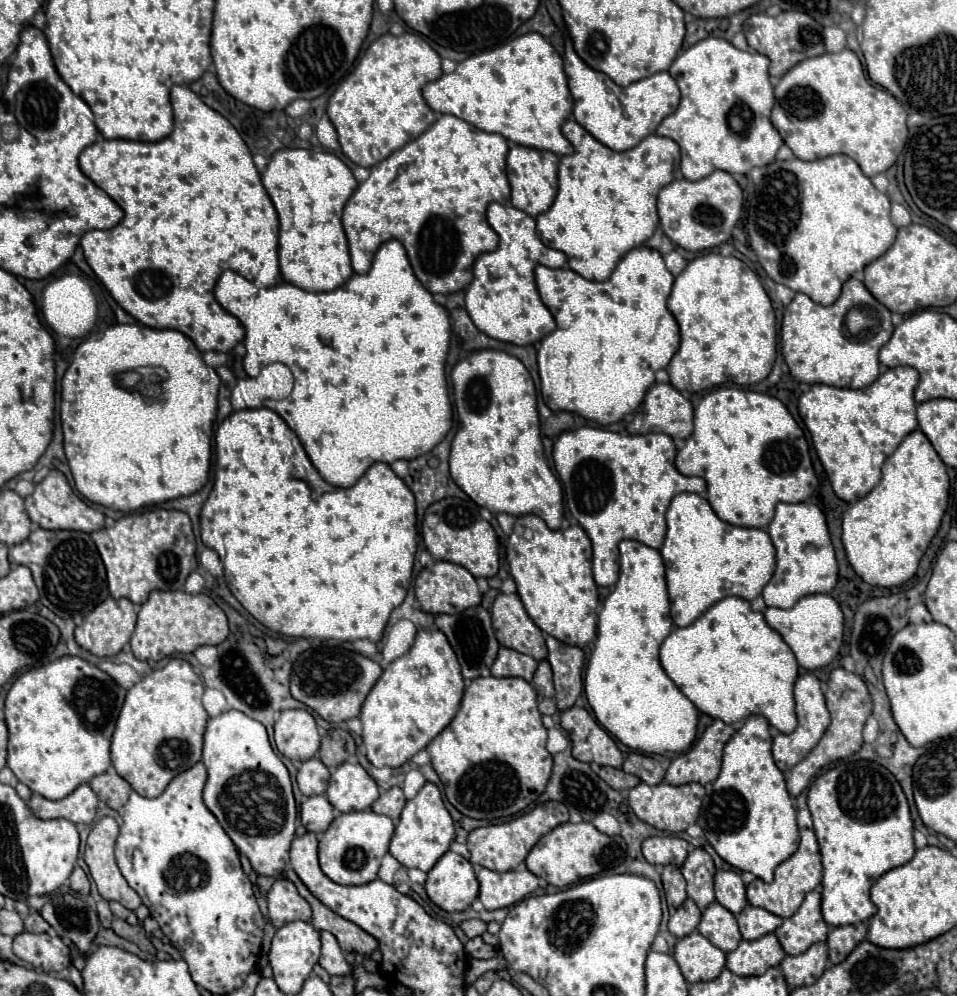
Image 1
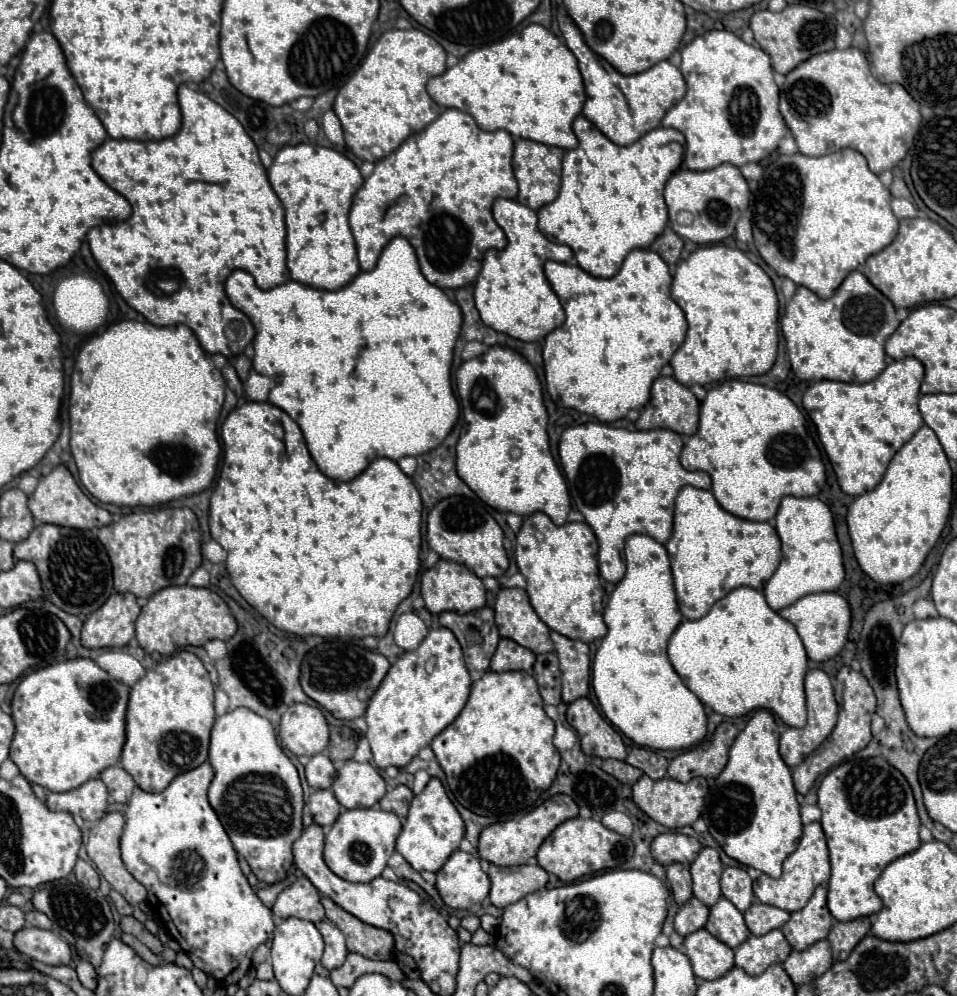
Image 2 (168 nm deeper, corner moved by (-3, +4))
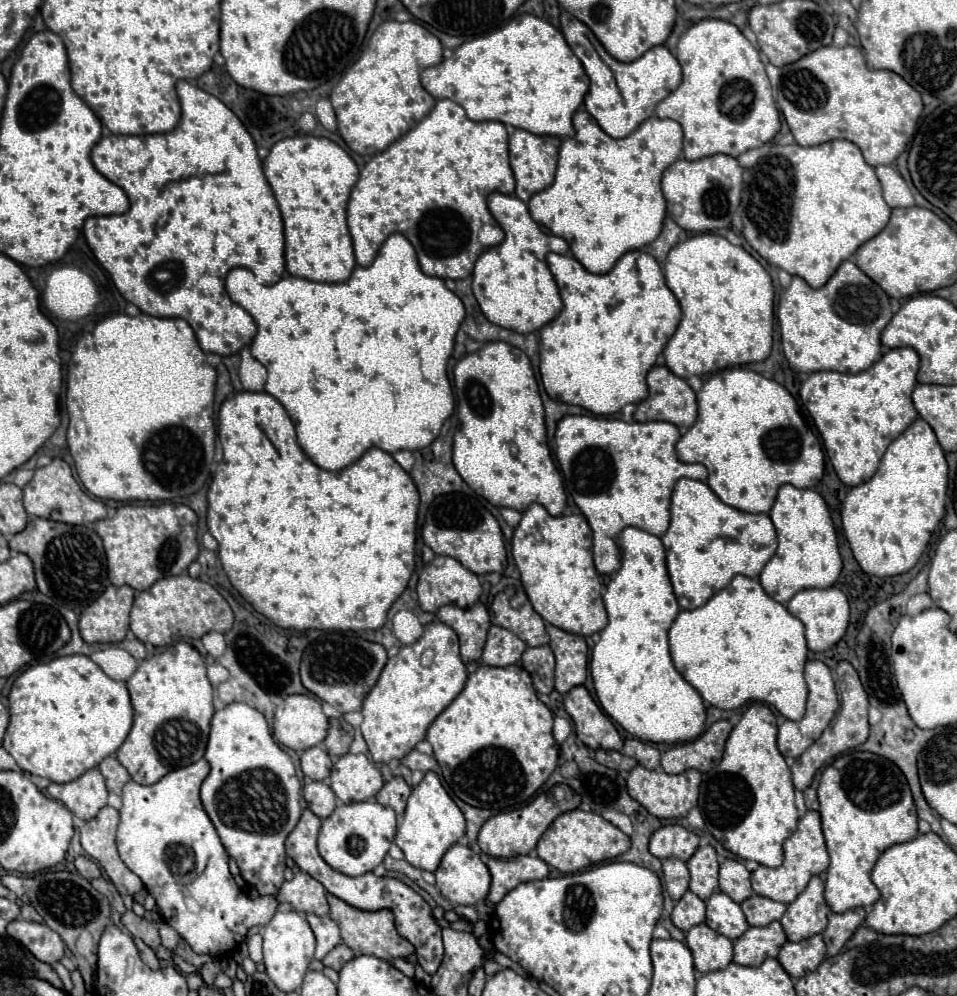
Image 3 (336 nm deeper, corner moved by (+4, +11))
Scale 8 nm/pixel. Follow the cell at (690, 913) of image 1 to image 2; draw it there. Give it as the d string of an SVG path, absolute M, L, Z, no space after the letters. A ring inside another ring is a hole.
M692 897L686 905L680 907L678 915L674 917L674 929L678 935L686 937L698 929L702 929L708 921L708 907L698 901L696 897Z

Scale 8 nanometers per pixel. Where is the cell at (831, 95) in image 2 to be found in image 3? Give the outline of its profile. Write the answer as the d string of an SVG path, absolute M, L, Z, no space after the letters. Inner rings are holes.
M825 46L785 66L775 102L797 144L817 146L843 138L857 144L871 166L895 162L911 142L923 112L923 100L915 88L895 72L869 70L855 46Z

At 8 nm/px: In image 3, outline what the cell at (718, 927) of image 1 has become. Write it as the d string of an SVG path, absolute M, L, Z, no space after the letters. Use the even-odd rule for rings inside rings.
M715 892L707 900L707 920L709 928L715 932L721 932L723 936L735 940L739 938L747 928L747 920L743 918L743 910L737 902L733 902L725 892Z

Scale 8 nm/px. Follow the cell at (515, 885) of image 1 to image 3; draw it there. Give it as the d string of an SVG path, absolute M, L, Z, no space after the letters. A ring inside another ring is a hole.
M517 856L517 858L489 858L487 862L491 872L491 890L489 890L489 902L497 904L503 900L507 892L511 892L517 884L527 880L539 880L549 874L549 866L539 856Z

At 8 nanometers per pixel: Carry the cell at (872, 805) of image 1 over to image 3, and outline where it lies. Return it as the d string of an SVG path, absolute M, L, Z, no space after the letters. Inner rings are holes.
M849 752L839 758L835 758L821 774L821 782L817 788L819 796L819 814L823 824L823 834L827 842L827 852L831 858L831 864L827 868L827 880L825 880L825 902L833 912L845 912L849 908L869 906L879 900L879 890L871 882L871 870L889 846L899 842L913 840L917 832L917 808L907 784L907 778L903 772L887 758L871 754L871 752Z

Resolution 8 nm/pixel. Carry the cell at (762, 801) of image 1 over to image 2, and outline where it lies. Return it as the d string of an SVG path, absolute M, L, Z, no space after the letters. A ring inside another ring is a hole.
M766 709L757 710L730 747L728 763L716 777L702 819L724 853L746 867L780 877L782 861L798 847L803 824L792 773L778 753L778 725Z

